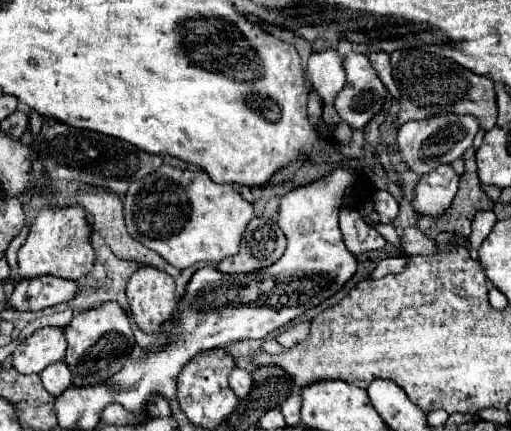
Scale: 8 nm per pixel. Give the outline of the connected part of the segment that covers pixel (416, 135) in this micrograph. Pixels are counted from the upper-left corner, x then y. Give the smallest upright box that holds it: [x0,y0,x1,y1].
[398,115,480,175]

